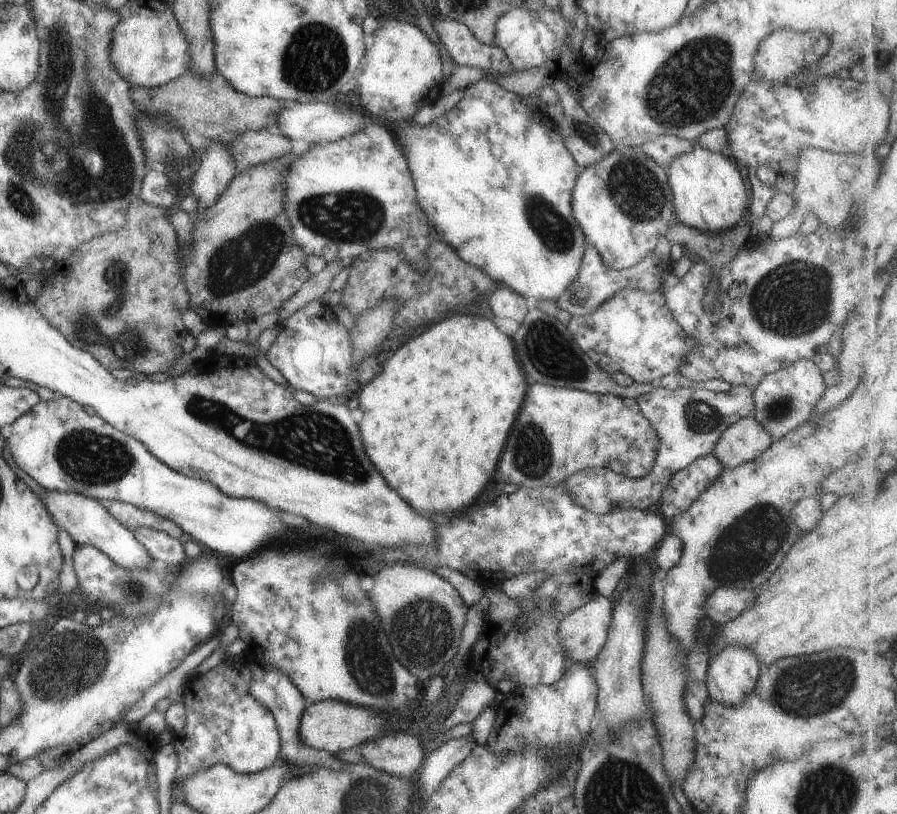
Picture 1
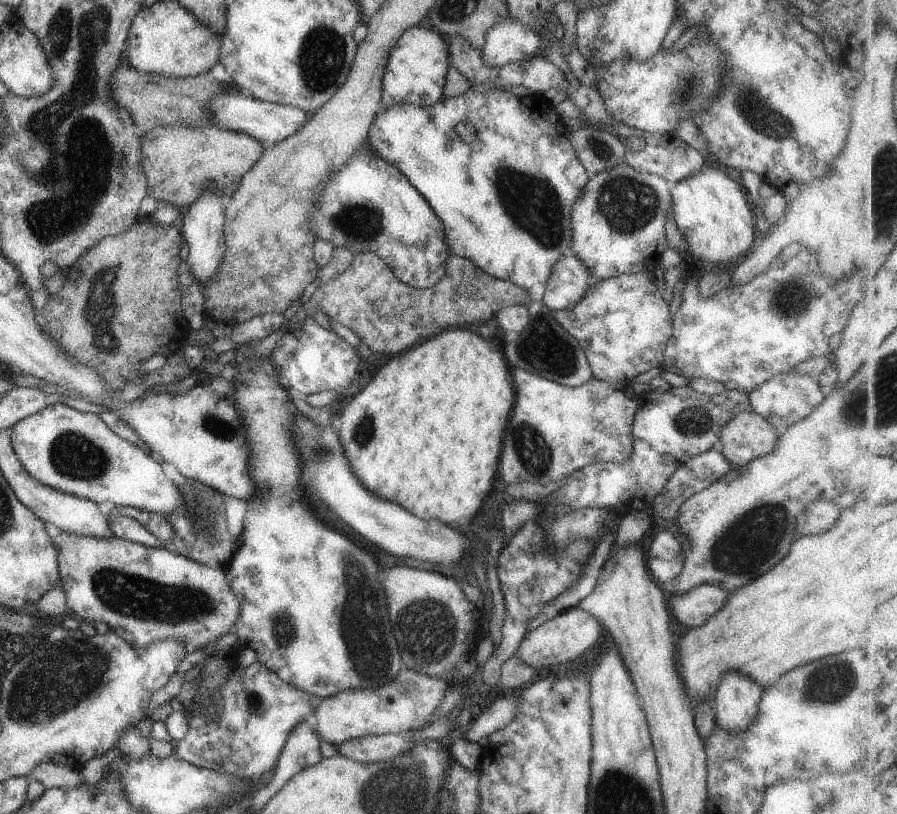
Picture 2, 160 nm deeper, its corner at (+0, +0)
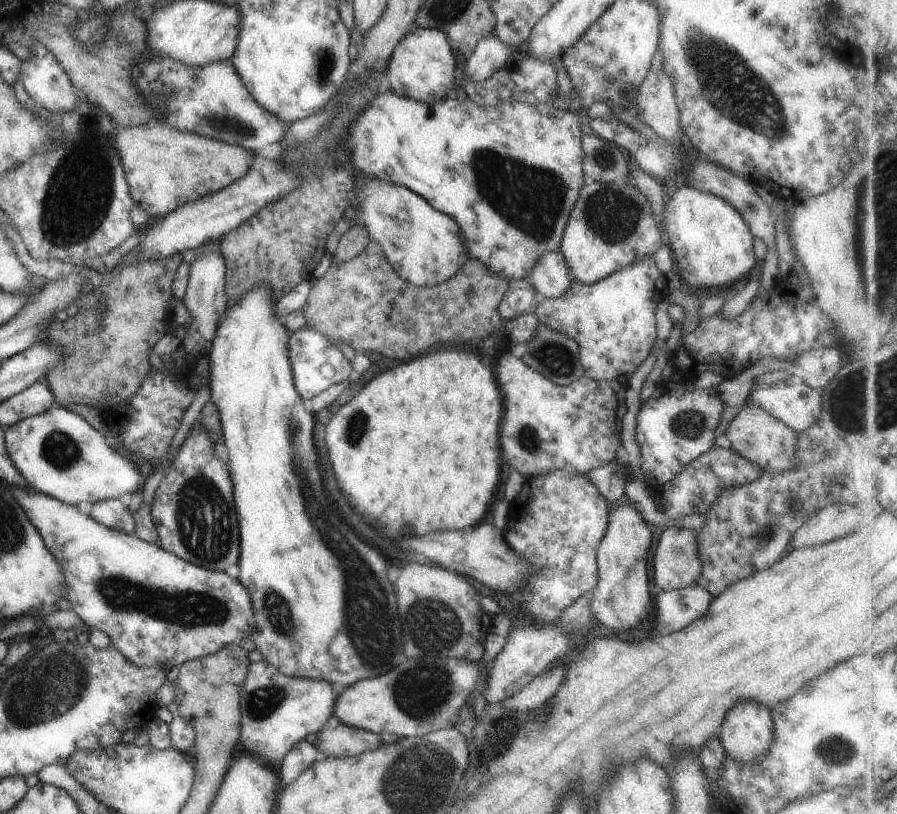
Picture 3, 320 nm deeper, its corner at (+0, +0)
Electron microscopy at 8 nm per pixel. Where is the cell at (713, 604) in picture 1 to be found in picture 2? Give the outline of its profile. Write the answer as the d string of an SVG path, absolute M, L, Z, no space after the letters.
M703 584L689 589L686 593L668 598L671 616L679 624L693 628L702 625L713 613L723 606L730 593L727 586L720 584Z

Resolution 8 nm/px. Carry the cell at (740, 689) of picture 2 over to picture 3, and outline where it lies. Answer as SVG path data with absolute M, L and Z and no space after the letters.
M739 701L724 714L717 740L728 758L739 763L757 763L767 755L772 744L772 733L772 718L766 706L753 701Z

